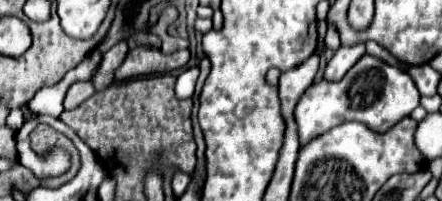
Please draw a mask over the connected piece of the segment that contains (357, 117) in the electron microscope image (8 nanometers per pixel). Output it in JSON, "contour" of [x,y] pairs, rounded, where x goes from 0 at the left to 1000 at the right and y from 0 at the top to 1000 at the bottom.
{"contour":[[[826,264],[785,363],[771,403],[722,403],[708,413],[676,493],[667,532],[667,592],[676,622],[676,692],[681,721],[695,721],[704,692],[722,682],[726,662],[740,662],[758,622],[776,602],[812,602],[826,612],[839,652],[871,662],[894,612],[903,612],[912,582],[930,572],[930,552],[948,522],[948,453],[934,413],[934,393],[889,333],[862,303],[857,284],[844,284]]]}

